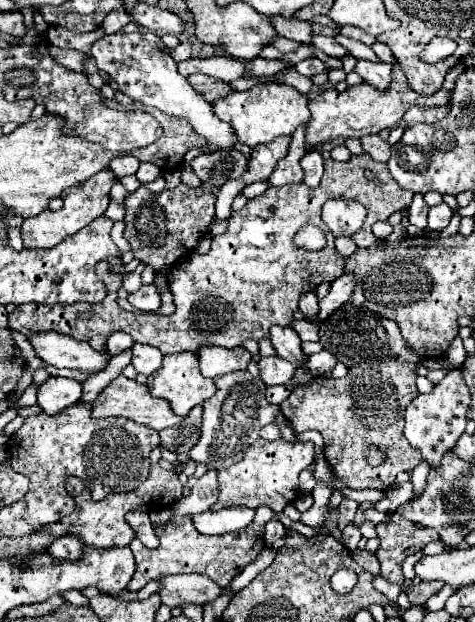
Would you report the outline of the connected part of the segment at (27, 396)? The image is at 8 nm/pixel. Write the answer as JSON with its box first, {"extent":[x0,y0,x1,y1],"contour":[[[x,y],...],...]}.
{"extent":[18,384,38,408],"contour":[[[30,384],[30,386],[22,392],[22,396],[18,398],[18,408],[36,404],[36,390],[38,390],[38,384]]]}

